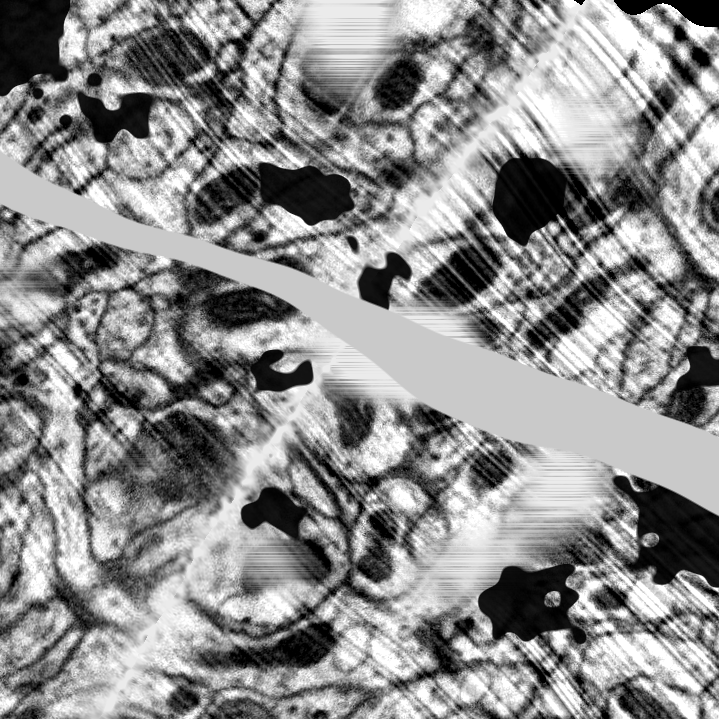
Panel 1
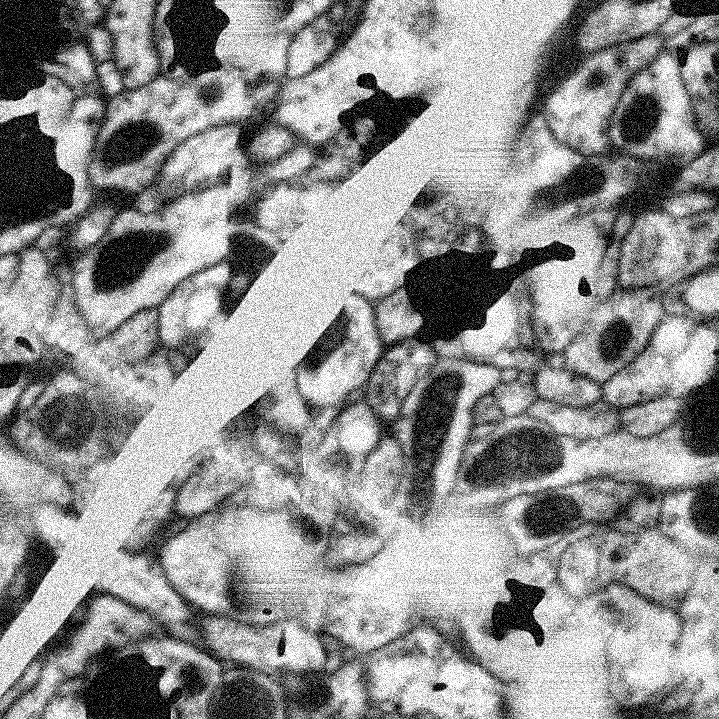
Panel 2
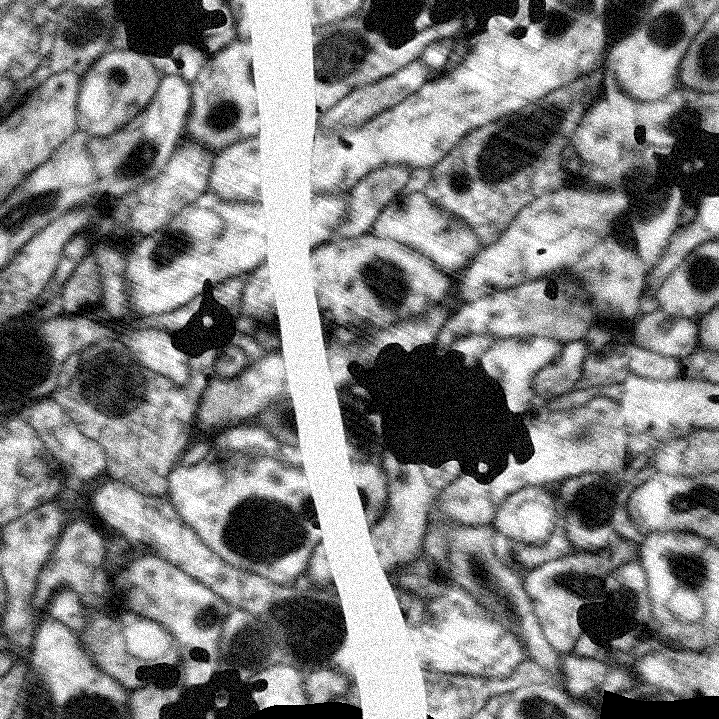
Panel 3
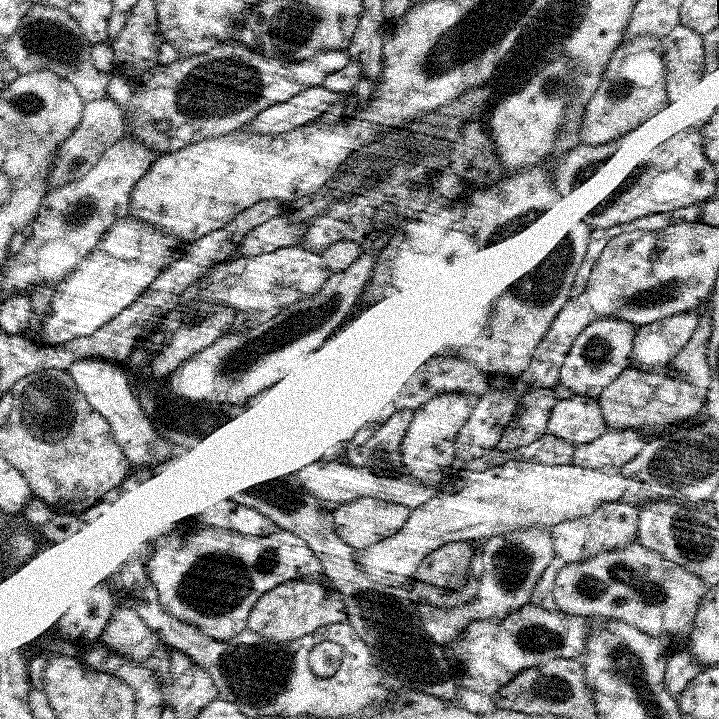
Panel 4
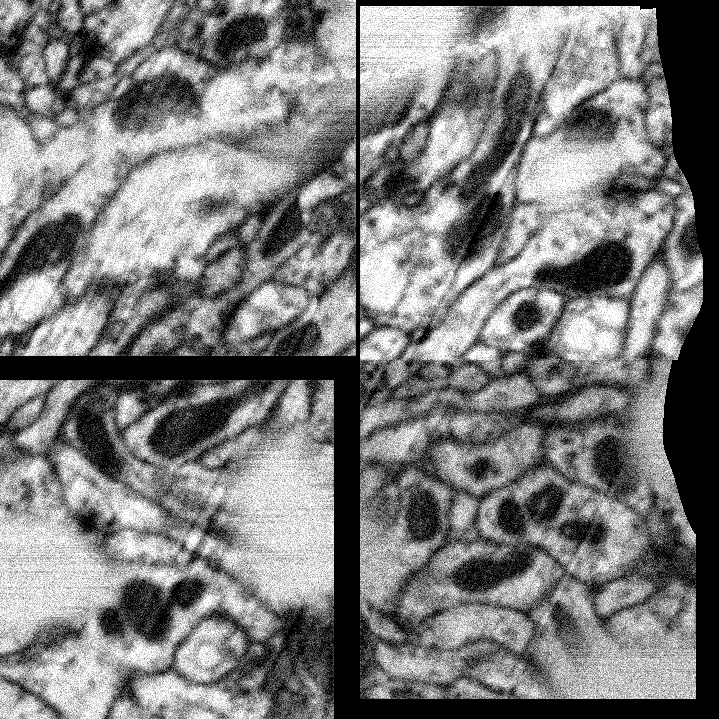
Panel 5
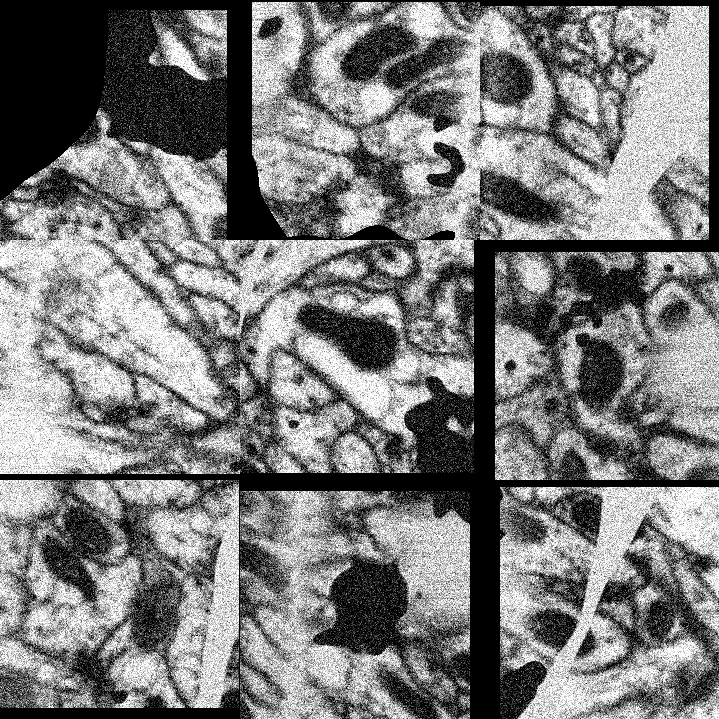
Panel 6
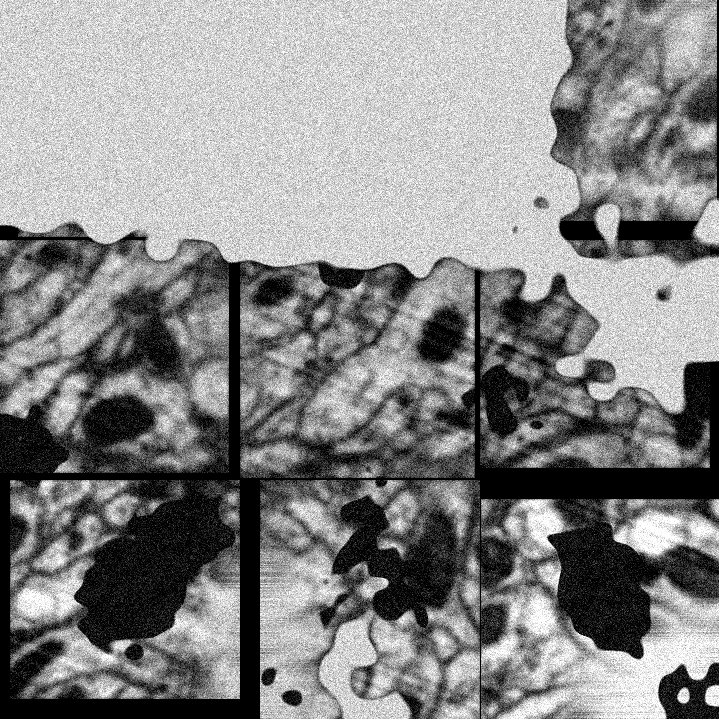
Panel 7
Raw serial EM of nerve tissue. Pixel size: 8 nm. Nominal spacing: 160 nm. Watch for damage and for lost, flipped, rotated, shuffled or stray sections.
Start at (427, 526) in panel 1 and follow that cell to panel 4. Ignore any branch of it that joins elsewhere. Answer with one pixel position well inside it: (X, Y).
(364, 524)

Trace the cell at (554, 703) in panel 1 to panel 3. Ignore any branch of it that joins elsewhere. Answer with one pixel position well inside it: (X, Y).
(622, 602)

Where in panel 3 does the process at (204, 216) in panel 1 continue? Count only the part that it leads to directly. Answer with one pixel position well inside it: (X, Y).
(236, 95)

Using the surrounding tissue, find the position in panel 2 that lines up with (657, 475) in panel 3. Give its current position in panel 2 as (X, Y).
(582, 530)

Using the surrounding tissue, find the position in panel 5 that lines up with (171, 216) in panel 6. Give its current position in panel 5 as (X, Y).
(513, 212)

